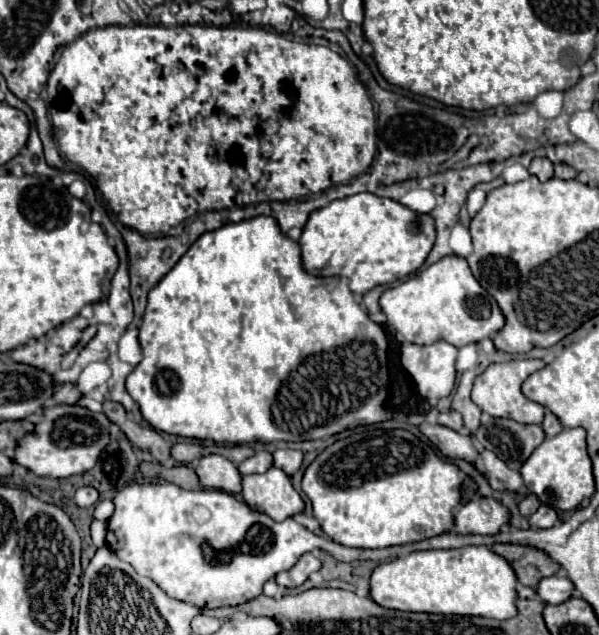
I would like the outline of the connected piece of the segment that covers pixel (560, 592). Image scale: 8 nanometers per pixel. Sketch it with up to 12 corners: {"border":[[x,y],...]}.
{"border":[[549,576],[535,592],[545,604],[563,604],[573,592],[569,578]]}

